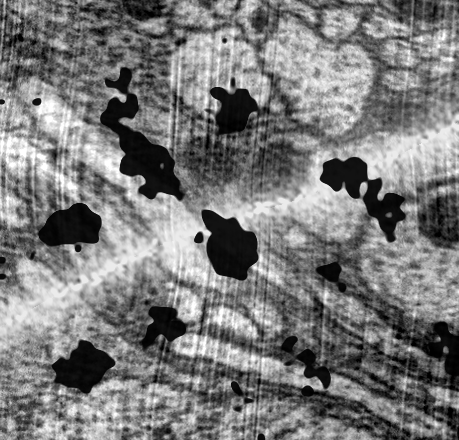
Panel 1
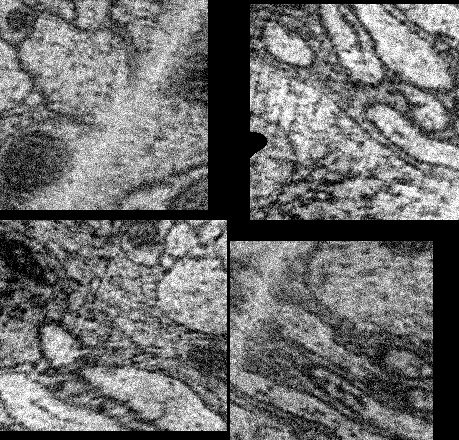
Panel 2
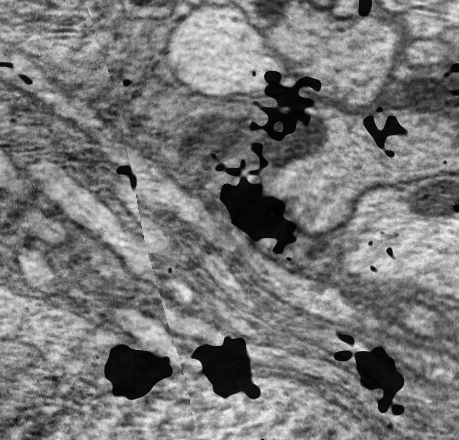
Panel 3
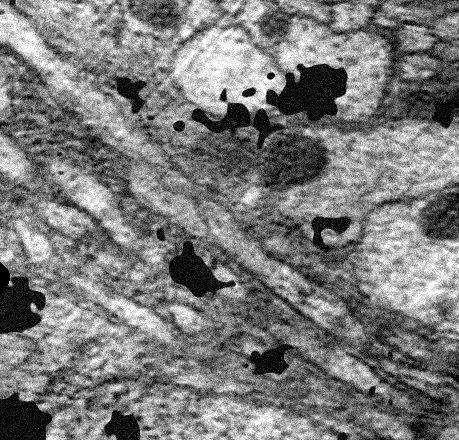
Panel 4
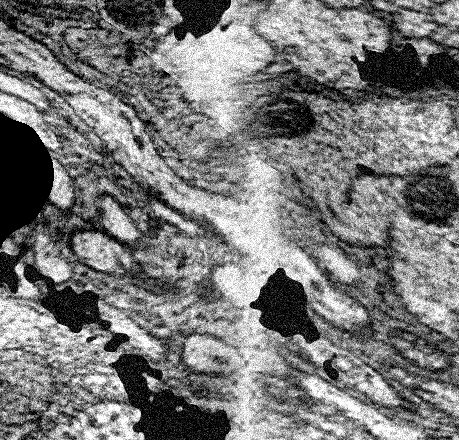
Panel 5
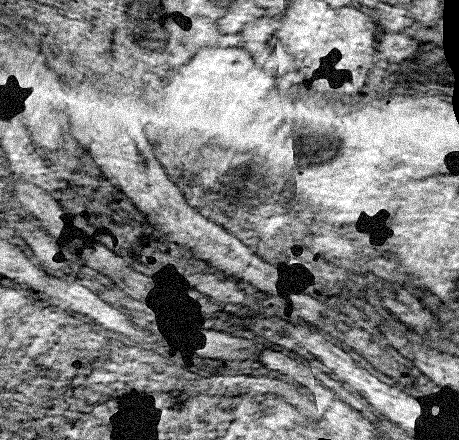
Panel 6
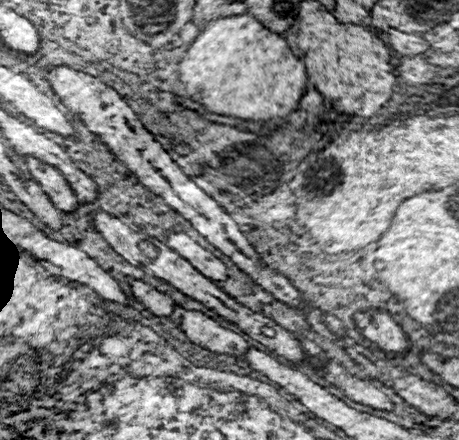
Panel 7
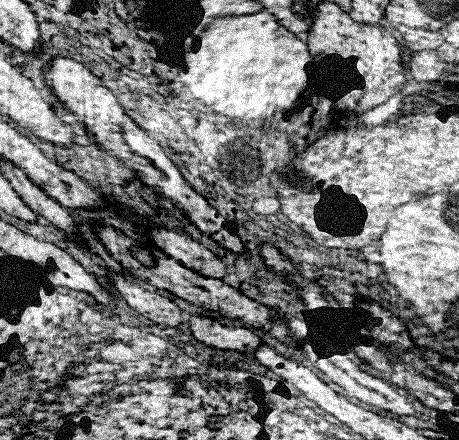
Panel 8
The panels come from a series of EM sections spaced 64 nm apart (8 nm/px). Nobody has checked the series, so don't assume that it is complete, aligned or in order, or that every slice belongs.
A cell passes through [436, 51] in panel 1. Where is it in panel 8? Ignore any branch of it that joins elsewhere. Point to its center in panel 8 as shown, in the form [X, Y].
[458, 33]

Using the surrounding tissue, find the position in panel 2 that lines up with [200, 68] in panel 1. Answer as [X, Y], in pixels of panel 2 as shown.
[184, 294]

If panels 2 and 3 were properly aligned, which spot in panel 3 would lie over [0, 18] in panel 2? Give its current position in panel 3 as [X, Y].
[245, 2]

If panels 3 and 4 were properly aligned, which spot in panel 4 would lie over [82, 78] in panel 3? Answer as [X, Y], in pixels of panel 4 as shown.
[77, 47]

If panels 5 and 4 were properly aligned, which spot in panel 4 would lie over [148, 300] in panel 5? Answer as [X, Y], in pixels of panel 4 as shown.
[118, 266]

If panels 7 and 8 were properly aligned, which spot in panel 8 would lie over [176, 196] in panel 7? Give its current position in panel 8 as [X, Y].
[175, 197]

